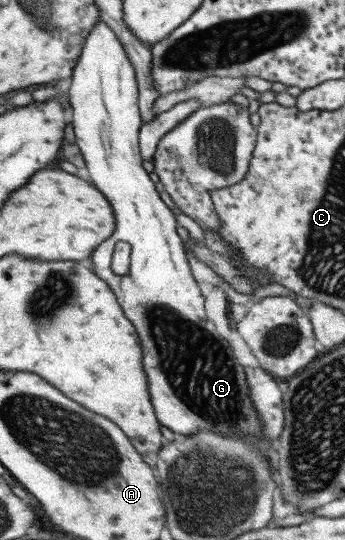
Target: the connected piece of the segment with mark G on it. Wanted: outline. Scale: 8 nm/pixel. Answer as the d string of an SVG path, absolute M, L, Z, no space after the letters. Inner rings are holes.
M102 20L87 36L78 62L78 67L73 69L70 86L70 120L76 143L85 156L90 178L110 203L116 219L114 233L92 255L94 272L114 292L123 315L135 328L139 340L143 339L143 367L147 367L146 380L151 383L151 403L155 403L155 415L159 415L159 423L175 435L191 435L199 429L207 429L223 437L255 437L259 435L261 427L249 401L244 367L235 359L229 342L217 333L214 323L208 319L203 296L189 272L183 243L175 232L177 223L174 215L157 195L152 174L141 168L138 134L143 119L138 107L135 71L115 33ZM120 241L131 246L125 275L117 275L109 268L113 245Z

